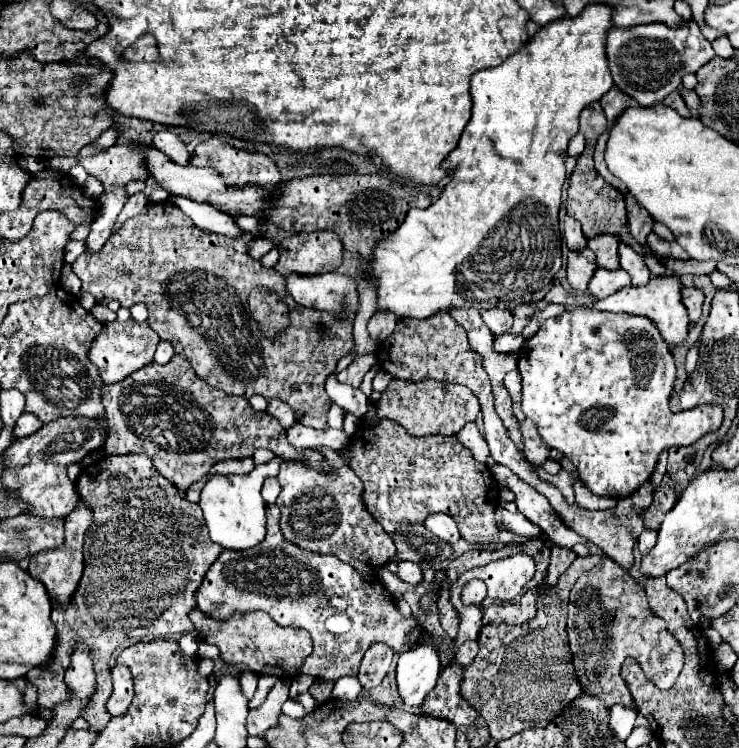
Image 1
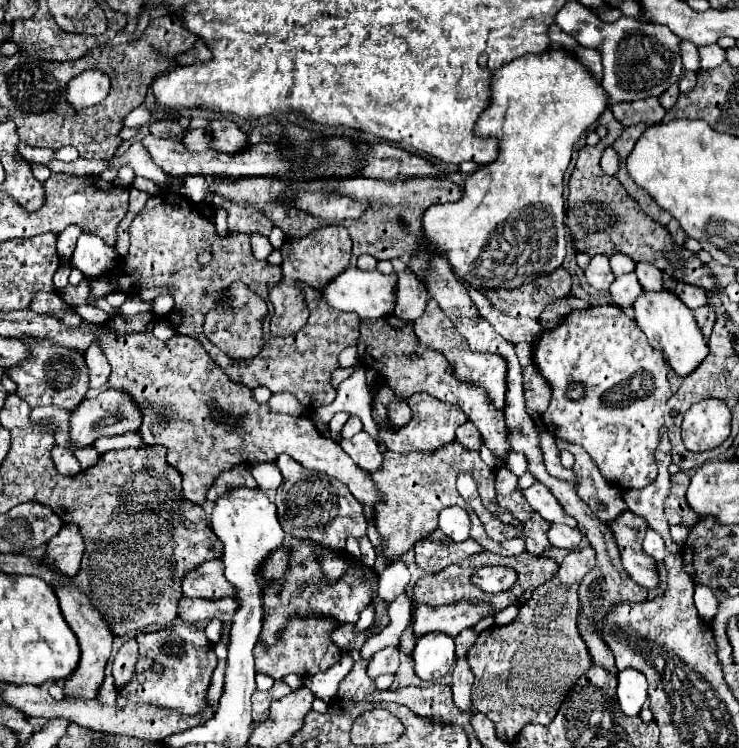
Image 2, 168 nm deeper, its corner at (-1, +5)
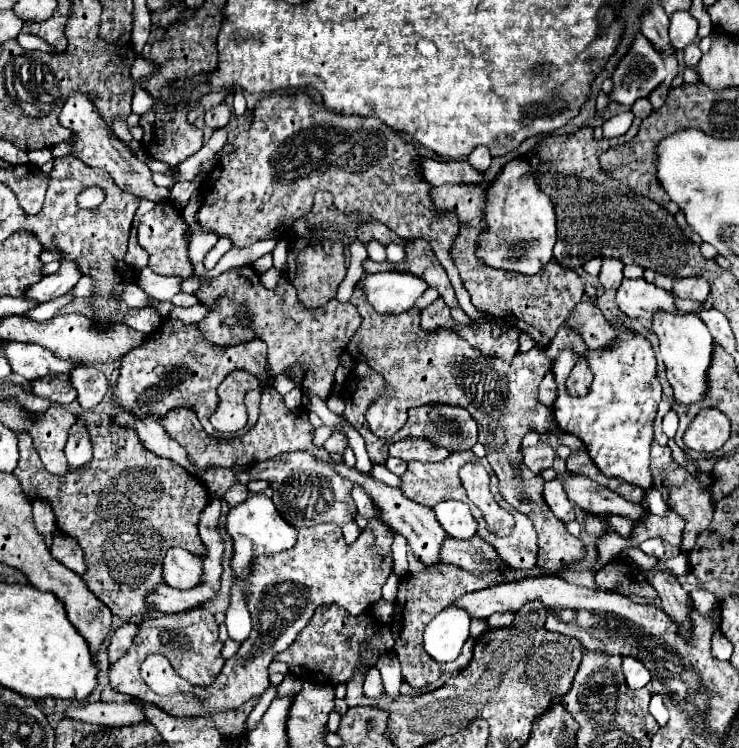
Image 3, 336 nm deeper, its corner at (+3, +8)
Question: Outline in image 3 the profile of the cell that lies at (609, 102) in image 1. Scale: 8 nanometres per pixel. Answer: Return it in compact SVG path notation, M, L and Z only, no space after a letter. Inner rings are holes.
M641 98L641 100L637 100L637 104L631 106L631 112L633 112L637 118L647 118L651 110L653 110L653 106L649 104L647 98Z

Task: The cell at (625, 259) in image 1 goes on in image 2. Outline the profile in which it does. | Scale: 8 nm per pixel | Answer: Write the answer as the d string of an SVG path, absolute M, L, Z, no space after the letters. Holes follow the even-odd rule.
M637 263L635 275L645 291L663 291L663 273L657 267L649 263Z

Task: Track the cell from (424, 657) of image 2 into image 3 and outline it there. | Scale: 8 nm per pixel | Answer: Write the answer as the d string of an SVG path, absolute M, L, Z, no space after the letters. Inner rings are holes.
M459 608L441 610L423 632L423 648L435 662L451 662L469 638L469 616Z

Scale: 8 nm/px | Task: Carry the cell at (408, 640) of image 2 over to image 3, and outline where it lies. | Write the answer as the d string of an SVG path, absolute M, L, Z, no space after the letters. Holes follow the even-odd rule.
M433 564L423 568L417 574L405 574L401 576L399 582L399 592L397 592L397 600L395 600L395 614L393 614L393 622L391 622L391 634L395 640L393 652L399 658L401 664L401 674L403 680L409 682L413 688L421 688L427 686L431 682L435 682L443 672L455 672L454 662L442 664L433 662L425 650L423 650L423 628L429 624L429 620L433 620L433 616L437 612L441 612L445 606L449 606L455 598L467 594L467 592L475 592L481 588L489 588L501 582L517 582L523 578L537 578L543 576L545 572L541 572L541 568L533 566L529 570L515 570L515 568L501 568L501 572L487 572L487 574L471 574L465 572L463 568L457 568L453 564Z

